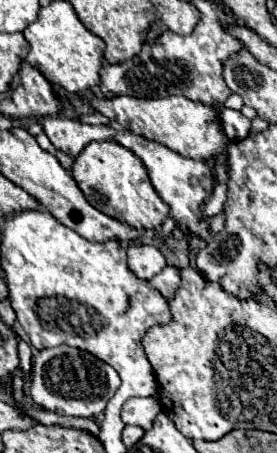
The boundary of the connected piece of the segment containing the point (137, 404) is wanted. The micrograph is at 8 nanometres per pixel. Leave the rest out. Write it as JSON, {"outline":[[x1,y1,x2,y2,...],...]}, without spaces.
{"outline":[[132,397,122,405,122,421,126,425,138,425,150,429,154,417,160,413,160,403,156,397]]}

